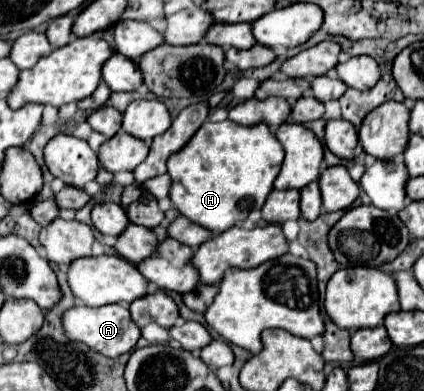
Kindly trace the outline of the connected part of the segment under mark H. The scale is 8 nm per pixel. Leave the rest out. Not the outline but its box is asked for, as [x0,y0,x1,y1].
[167,119,283,233]

